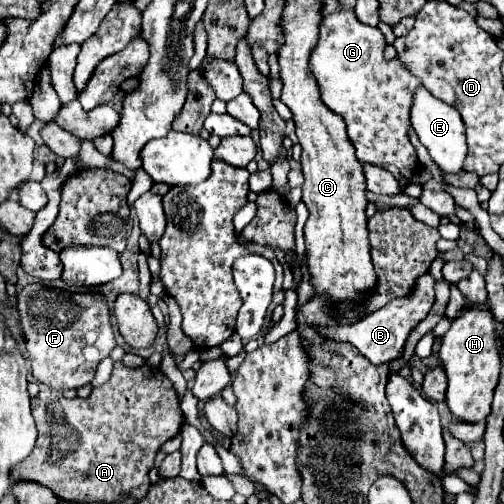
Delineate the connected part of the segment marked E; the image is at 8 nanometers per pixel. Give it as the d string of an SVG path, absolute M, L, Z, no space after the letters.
M424 86L422 88L416 88L414 92L414 98L412 98L412 108L410 108L410 124L412 128L416 130L420 142L428 148L432 160L444 170L444 172L450 172L450 174L456 174L462 170L462 162L466 158L466 134L464 134L464 124L462 124L462 118L460 114L440 102L438 98L434 98Z

